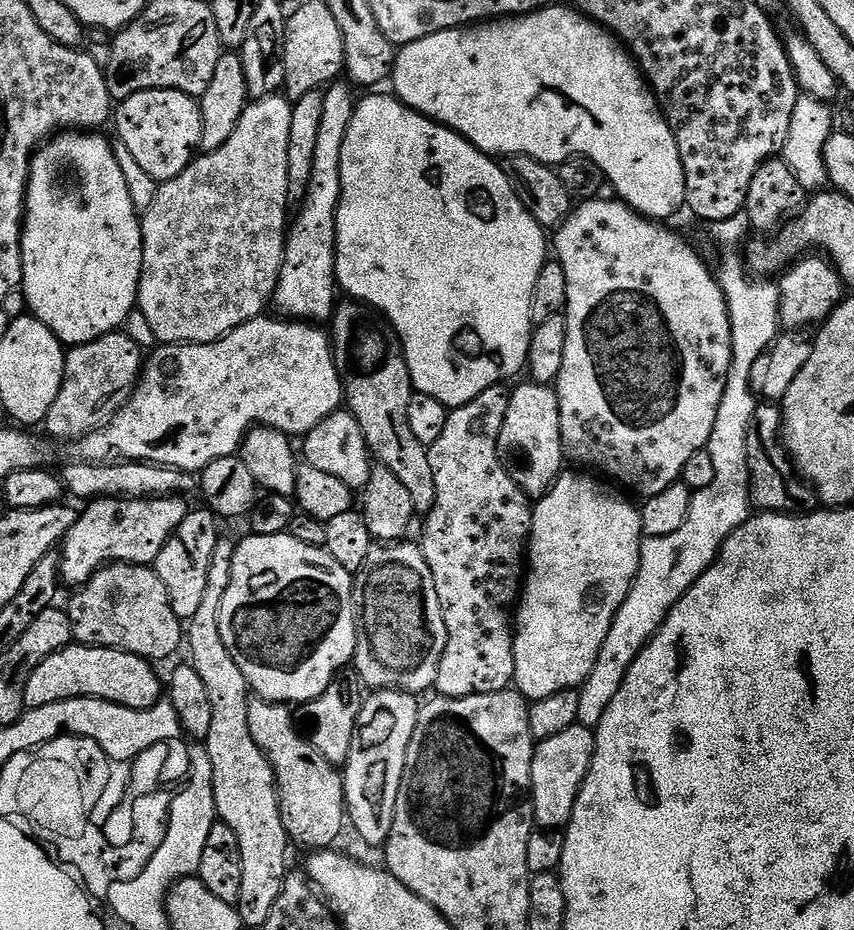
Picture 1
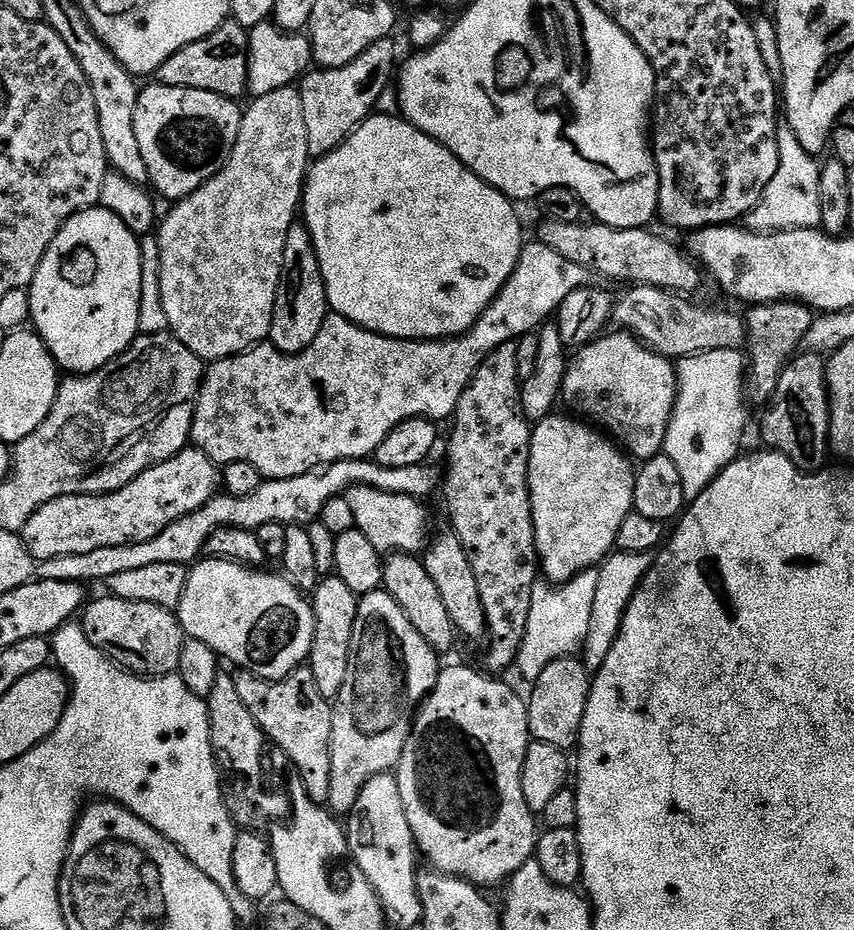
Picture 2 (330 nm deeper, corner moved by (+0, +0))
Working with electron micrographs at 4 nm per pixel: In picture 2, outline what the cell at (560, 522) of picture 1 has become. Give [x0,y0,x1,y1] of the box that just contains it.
[528,414,636,585]

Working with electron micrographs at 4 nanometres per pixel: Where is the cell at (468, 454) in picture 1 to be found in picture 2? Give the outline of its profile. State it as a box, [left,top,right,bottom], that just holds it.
[442,343,538,674]

